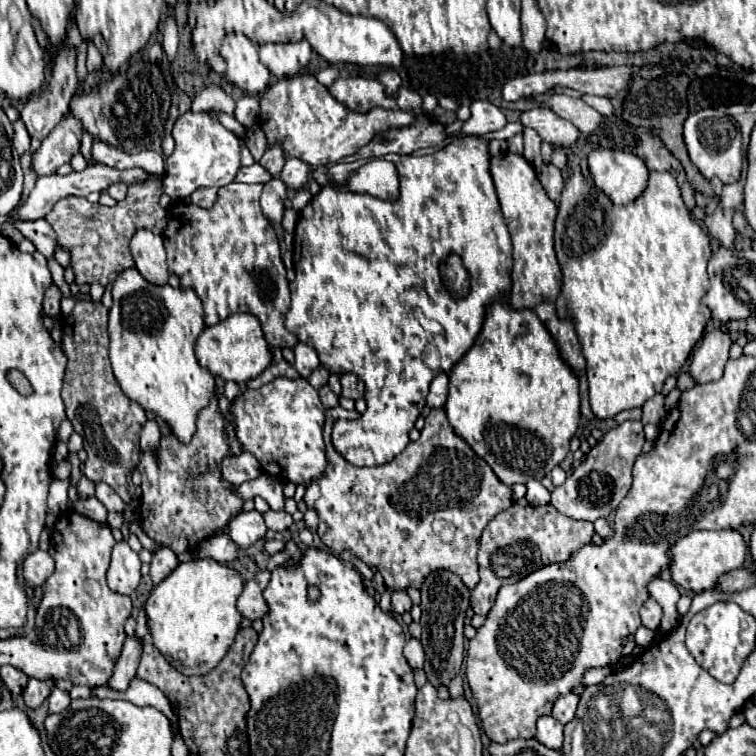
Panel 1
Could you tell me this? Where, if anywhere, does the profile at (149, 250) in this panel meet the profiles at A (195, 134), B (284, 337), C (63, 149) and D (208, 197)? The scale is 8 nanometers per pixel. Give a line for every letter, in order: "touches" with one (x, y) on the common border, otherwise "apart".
A: apart
B: touches (165, 254)
C: apart
D: apart

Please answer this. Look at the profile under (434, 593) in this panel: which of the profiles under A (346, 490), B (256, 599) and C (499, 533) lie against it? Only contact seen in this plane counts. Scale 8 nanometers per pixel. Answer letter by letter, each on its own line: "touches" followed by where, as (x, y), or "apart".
A: touches (447, 570)
B: apart
C: touches (469, 598)

